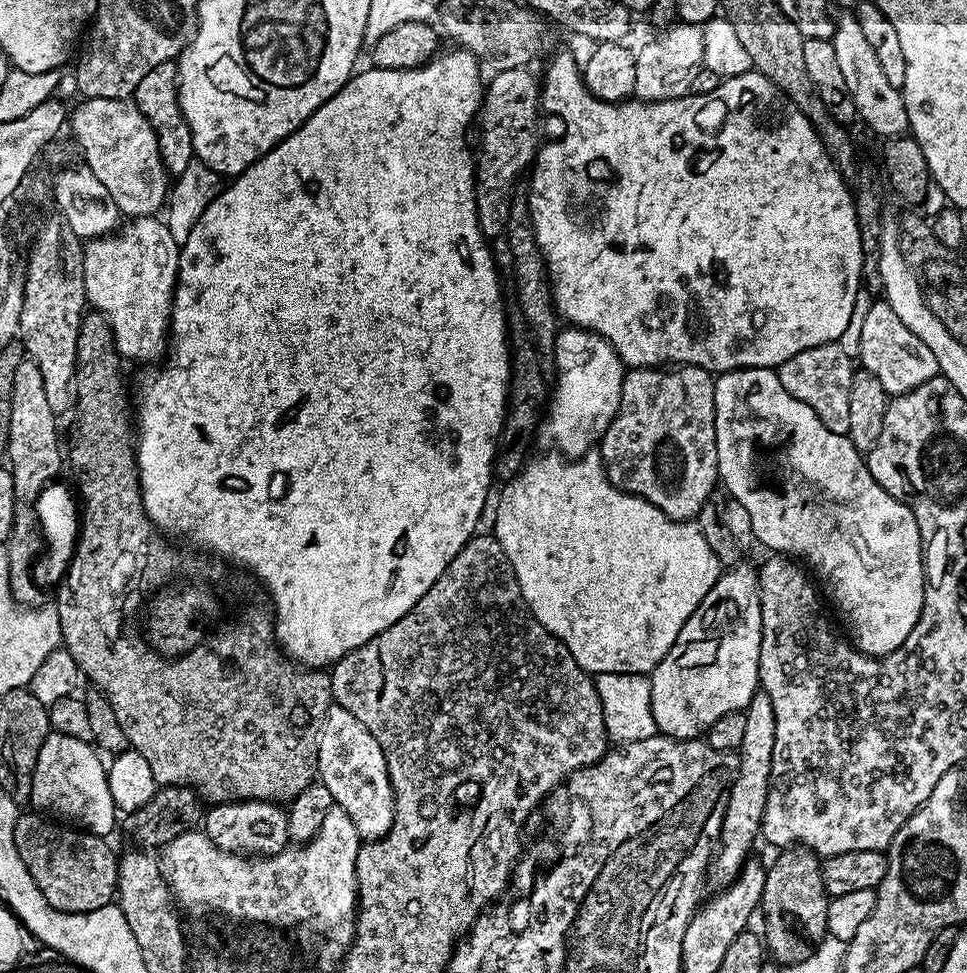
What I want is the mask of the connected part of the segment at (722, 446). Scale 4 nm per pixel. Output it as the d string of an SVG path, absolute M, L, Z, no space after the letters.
M736 368L732 372L719 373L715 377L715 382L714 426L718 442L719 483L722 488L728 491L727 495L731 499L742 502L742 506L746 506L746 511L750 513L750 526L754 526L755 543L757 545L759 543L765 544L769 553L783 554L803 562L811 569L814 576L814 571L816 571L817 577L815 576L815 579L822 585L823 595L825 592L832 599L833 606L840 611L840 616L844 619L845 626L848 627L849 634L847 633L847 635L856 651L864 652L867 656L885 656L898 650L898 646L902 646L902 642L906 642L906 638L910 638L910 630L914 630L924 605L924 589L926 587L924 544L920 540L918 522L914 518L914 514L901 500L894 498L886 490L882 490L882 486L878 486L874 474L870 474L867 459L852 445L850 438L847 435L831 432L822 422L822 418L818 418L818 414L814 414L814 410L810 410L810 406L806 406L806 402L798 402L798 398L794 398L794 394L790 394L786 390L786 386L782 386L779 375L773 369Z

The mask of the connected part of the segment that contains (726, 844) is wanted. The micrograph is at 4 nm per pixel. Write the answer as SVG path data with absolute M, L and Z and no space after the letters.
M757 690L744 708L746 727L738 749L740 765L726 802L726 814L722 822L721 846L713 859L713 871L722 874L721 883L729 885L736 879L744 863L751 855L750 848L759 837L760 823L766 810L768 779L774 758L774 706L770 706L770 694Z

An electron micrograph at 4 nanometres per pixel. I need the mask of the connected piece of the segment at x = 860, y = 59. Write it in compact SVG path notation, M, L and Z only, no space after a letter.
M848 14L835 21L832 29L832 45L838 66L850 90L850 98L854 98L856 115L872 132L877 132L880 138L895 138L909 131L908 115L901 89L890 86L882 66L878 62L874 49L866 42L862 34L862 26L858 26L855 15Z

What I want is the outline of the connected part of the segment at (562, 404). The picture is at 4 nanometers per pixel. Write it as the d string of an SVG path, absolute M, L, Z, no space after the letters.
M575 326L561 327L556 333L556 375L550 388L550 399L546 405L546 415L542 420L542 432L552 443L551 447L565 458L579 458L593 451L600 439L606 434L610 422L618 414L618 406L622 402L622 382L626 365L620 359L614 346L605 336L591 332L589 328Z

